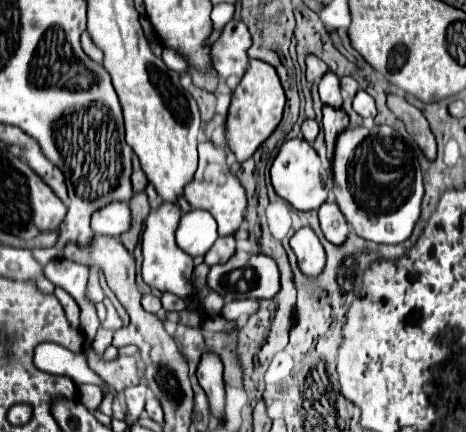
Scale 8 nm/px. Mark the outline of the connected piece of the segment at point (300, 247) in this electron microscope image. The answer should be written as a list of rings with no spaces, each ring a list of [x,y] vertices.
[[[303,226],[293,238],[291,238],[291,248],[297,254],[299,260],[299,270],[307,278],[317,278],[323,268],[325,268],[325,250],[315,232],[309,226]]]

